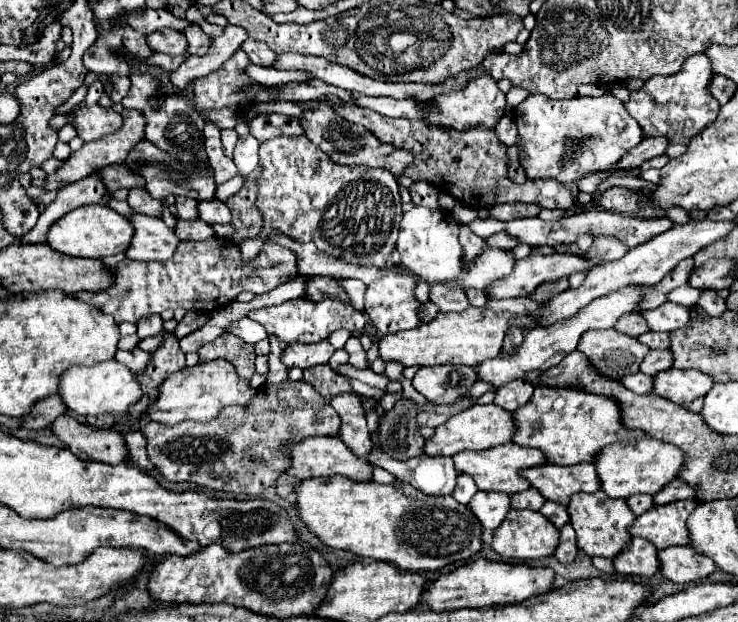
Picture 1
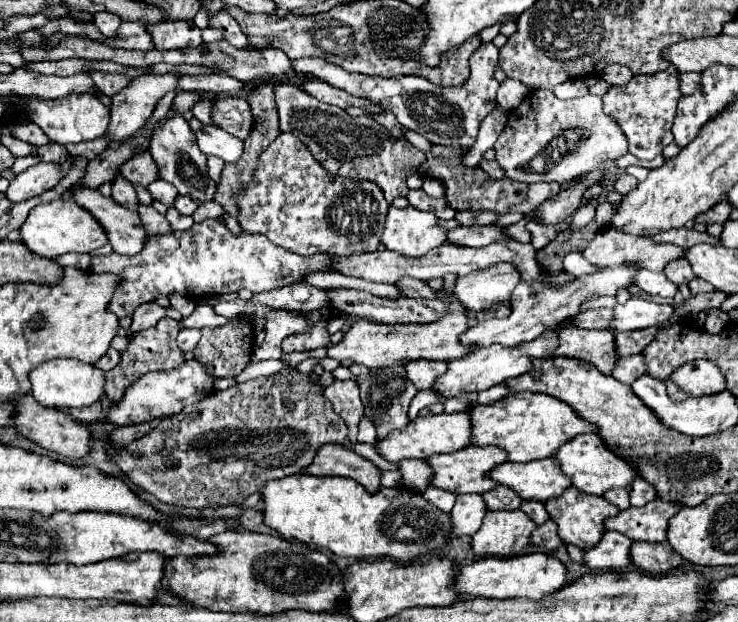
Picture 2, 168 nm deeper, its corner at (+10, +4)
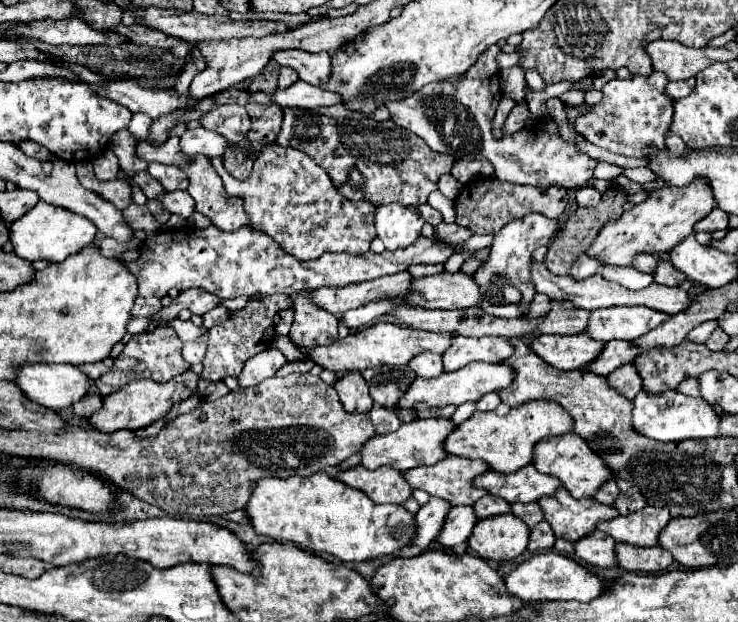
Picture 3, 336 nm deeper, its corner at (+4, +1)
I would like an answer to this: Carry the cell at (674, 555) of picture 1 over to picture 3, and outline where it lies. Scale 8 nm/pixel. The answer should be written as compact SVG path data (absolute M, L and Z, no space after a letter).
M615 544L615 556L619 566L625 568L627 572L645 572L645 574L657 574L673 562L671 552L665 552L661 546L639 548L631 544Z

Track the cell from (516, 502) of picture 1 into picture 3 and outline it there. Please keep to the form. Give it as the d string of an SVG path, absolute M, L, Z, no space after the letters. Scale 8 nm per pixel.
M487 494L473 506L473 510L475 510L477 520L483 520L483 518L489 518L489 516L495 516L495 514L507 514L511 508L503 498Z

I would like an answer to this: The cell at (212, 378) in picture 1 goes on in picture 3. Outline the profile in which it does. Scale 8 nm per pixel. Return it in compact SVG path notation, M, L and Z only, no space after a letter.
M183 372L175 376L175 380L169 380L167 384L157 384L151 380L139 380L139 382L125 384L123 388L119 388L119 392L113 392L103 398L103 408L99 408L95 416L91 416L89 424L95 430L105 432L105 434L111 434L117 430L139 430L163 418L171 410L173 404L187 400L197 390L197 382L199 382L199 374Z

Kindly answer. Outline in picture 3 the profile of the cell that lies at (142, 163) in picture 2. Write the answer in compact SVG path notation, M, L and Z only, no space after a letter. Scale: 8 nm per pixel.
M149 164L147 172L163 184L165 190L187 190L187 174L181 168L175 166L165 166L165 164Z

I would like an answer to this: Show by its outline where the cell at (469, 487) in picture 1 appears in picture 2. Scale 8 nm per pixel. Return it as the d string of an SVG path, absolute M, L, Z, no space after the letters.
M431 485L429 489L425 489L425 493L423 493L423 497L427 499L427 501L431 501L435 507L439 507L441 511L445 511L445 513L449 513L451 509L453 509L453 505L455 505L455 493L449 493L447 489L437 489L435 485Z

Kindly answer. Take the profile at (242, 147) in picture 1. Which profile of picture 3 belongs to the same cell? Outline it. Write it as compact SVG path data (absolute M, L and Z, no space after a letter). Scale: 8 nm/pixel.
M195 128L195 130L187 130L181 140L179 140L183 154L187 156L195 156L195 154L203 154L203 156L221 156L227 142L223 140L223 136L219 136L217 132L205 130L205 128Z

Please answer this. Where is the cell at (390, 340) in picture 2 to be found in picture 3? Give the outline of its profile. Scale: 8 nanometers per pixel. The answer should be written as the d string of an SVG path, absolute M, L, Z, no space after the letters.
M377 322L369 328L357 330L355 334L349 334L349 336L337 340L335 344L319 346L319 348L299 348L299 350L305 354L303 360L311 360L313 364L317 364L325 370L353 372L353 370L365 370L365 368L373 368L373 366L381 366L381 364L401 366L401 364L407 364L411 360L411 356L417 356L425 350L443 354L451 346L451 338L453 336L449 336L449 334L413 330L407 326L399 326L395 322Z

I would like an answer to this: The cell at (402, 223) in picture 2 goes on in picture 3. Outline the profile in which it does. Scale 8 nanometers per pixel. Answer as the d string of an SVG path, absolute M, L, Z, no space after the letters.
M385 204L375 208L377 238L383 240L387 250L407 248L419 238L423 218L401 204Z

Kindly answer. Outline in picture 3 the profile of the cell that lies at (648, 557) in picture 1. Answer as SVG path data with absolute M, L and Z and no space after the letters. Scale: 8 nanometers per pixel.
M591 532L583 538L579 538L577 542L573 542L575 546L575 554L597 568L615 568L617 560L615 560L615 540L611 536L607 536L605 532Z

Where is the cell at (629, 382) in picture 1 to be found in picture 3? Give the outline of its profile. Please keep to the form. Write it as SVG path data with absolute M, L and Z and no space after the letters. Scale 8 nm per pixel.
M667 390L661 394L639 392L633 402L633 428L657 442L679 442L687 438L711 438L719 432L719 416L703 398L691 398L679 394L677 390Z

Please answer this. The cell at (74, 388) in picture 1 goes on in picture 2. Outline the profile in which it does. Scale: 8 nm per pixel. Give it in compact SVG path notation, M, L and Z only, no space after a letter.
M53 359L45 361L39 367L35 367L29 375L31 379L31 393L39 405L55 407L55 409L73 409L73 407L87 407L101 399L105 393L105 371L95 369L95 365L73 361L73 359Z

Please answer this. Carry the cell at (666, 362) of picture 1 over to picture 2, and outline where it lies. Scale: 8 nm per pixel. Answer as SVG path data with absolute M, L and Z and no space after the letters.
M633 355L633 357L623 357L617 367L613 369L613 377L625 385L631 385L637 377L645 375L645 357L643 355Z

